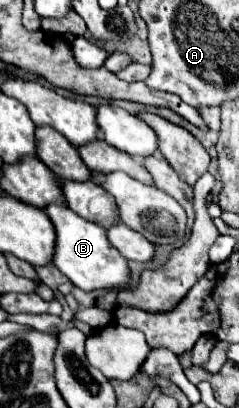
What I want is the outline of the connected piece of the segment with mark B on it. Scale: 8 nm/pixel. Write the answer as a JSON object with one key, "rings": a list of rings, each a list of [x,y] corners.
{"rings":[[[49,206],[47,216],[51,218],[55,232],[57,232],[57,244],[53,254],[53,264],[81,290],[93,292],[93,290],[123,290],[131,284],[131,270],[127,266],[127,260],[109,246],[107,230],[101,228],[95,222],[89,222],[75,214],[69,208],[63,206]]]}

